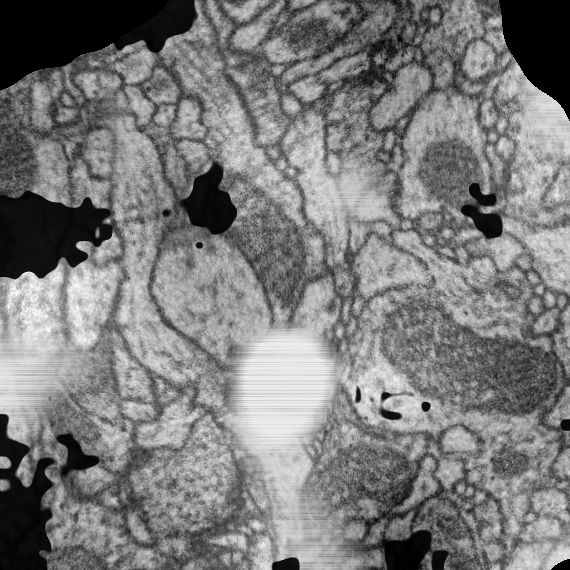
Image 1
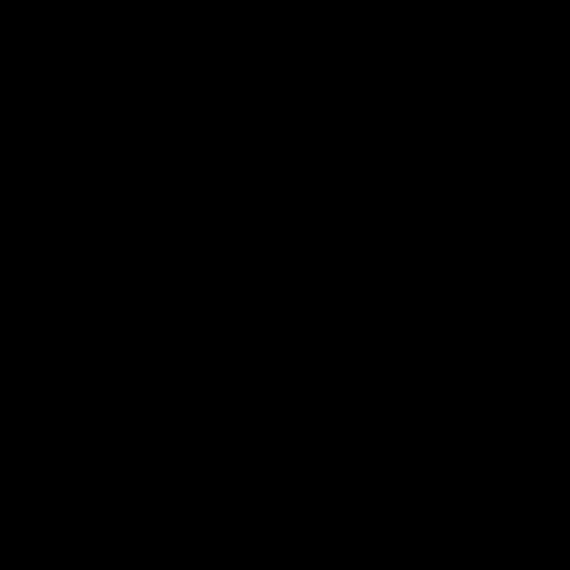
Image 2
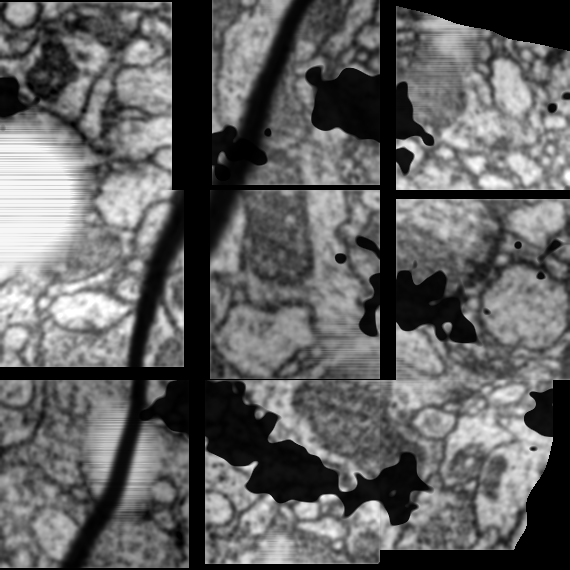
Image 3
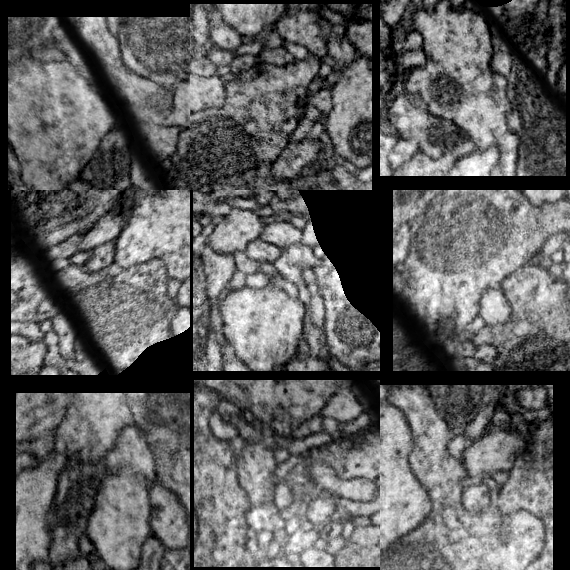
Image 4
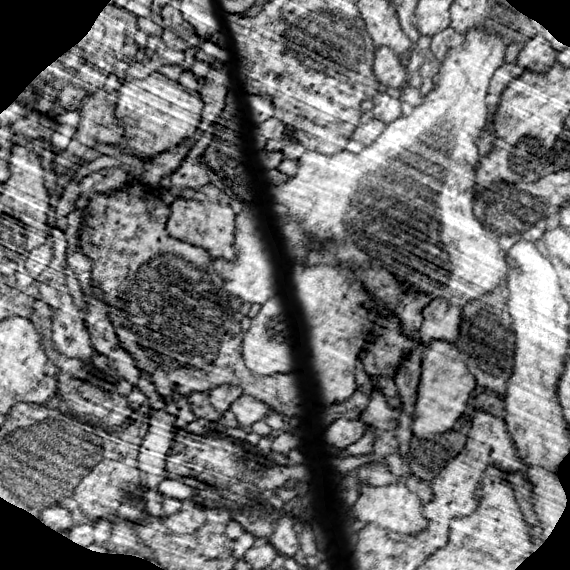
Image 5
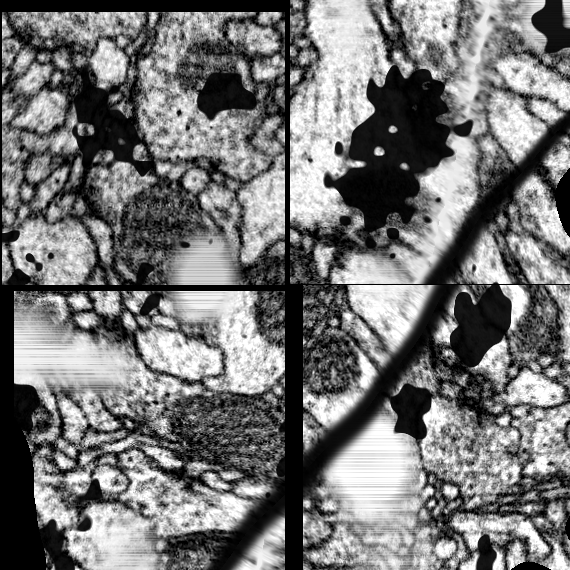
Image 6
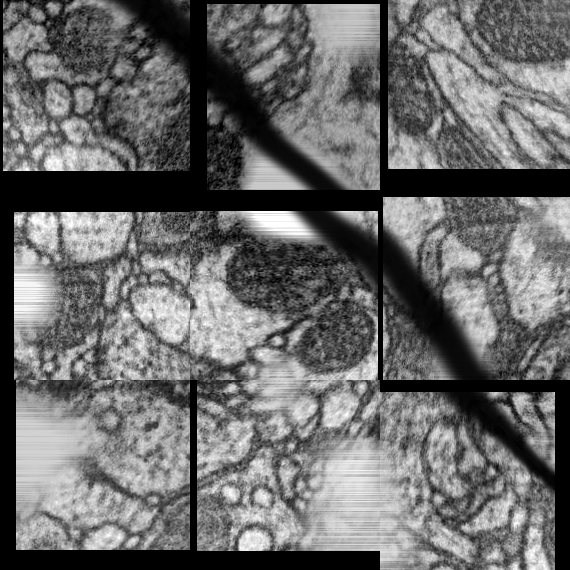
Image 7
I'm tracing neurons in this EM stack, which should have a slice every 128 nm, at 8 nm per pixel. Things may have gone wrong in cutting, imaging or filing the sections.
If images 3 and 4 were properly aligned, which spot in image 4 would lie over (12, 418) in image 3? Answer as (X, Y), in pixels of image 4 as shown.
(517, 557)

